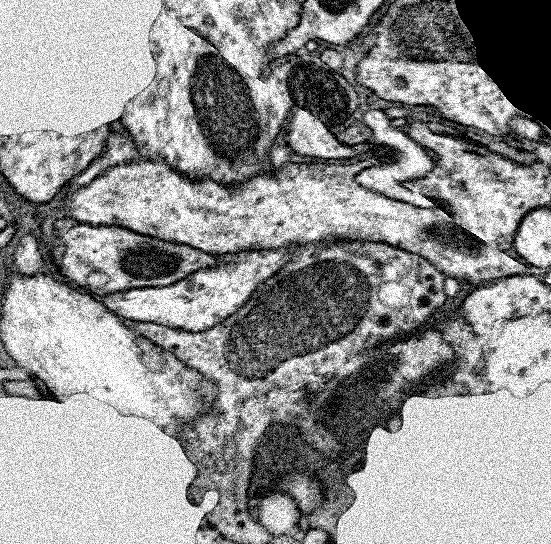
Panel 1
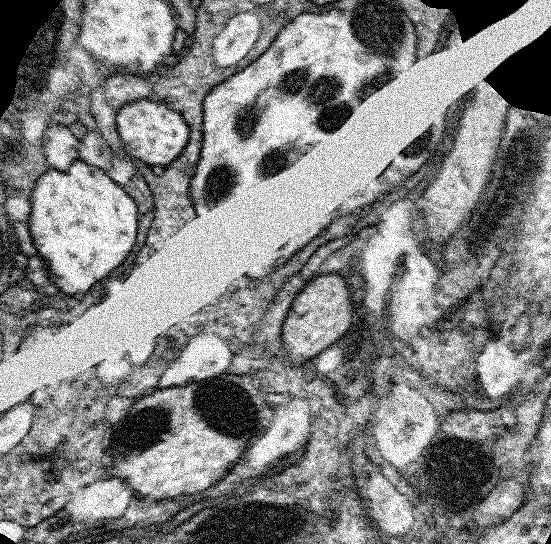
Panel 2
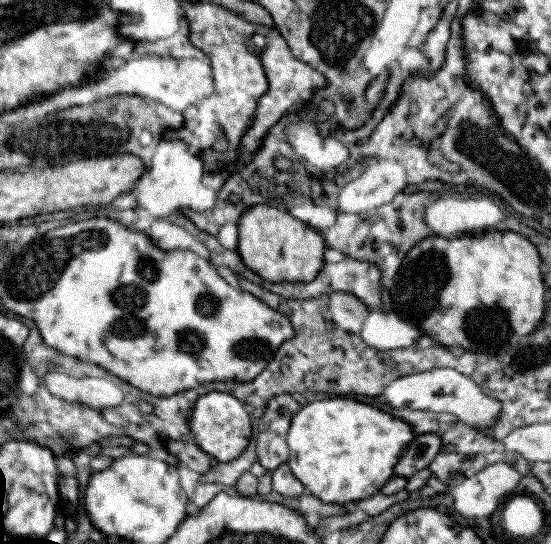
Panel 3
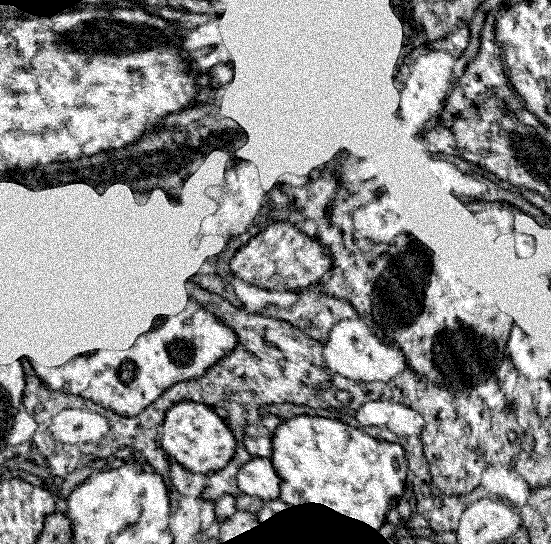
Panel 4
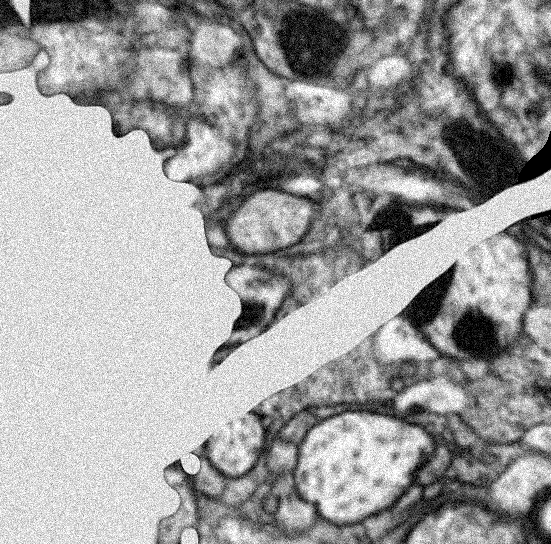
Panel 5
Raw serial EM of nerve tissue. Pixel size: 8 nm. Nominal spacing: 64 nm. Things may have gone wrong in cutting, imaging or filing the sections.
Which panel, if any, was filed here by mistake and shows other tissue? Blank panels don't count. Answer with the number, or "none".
1

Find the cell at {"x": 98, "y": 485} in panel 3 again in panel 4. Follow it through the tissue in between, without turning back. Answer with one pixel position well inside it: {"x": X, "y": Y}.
{"x": 121, "y": 524}

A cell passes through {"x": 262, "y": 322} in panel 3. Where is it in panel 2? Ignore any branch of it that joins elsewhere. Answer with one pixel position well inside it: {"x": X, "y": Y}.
{"x": 317, "y": 84}

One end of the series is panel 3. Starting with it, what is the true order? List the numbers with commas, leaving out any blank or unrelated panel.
3, 5, 2, 4

